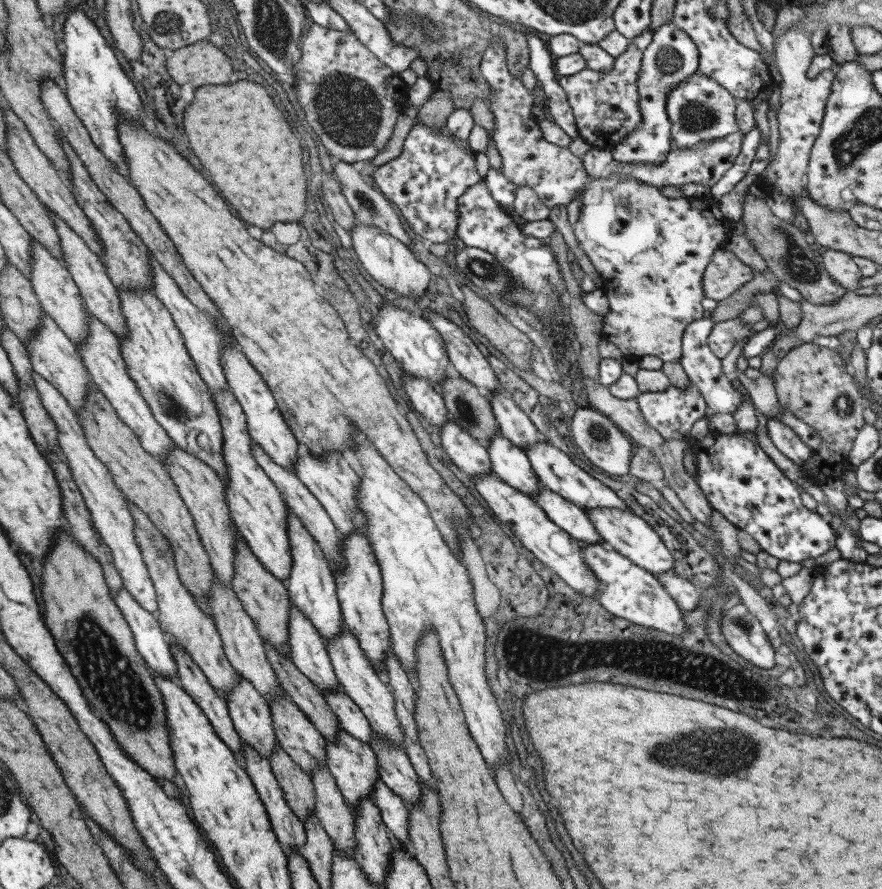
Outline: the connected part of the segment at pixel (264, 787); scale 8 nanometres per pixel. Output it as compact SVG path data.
M243 742L242 751L246 760L245 771L249 774L259 797L262 799L262 802L266 807L273 831L276 833L280 844L282 844L286 856L292 851L299 852L299 848L306 842L307 836L305 828L303 822L296 818L296 814L294 814L294 811L286 802L284 791L281 789L279 782L271 771L271 764L269 763L269 760L266 757L263 757L254 747L246 744L246 742Z

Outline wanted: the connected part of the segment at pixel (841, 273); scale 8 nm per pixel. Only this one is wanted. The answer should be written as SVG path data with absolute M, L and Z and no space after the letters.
M828 249L820 255L820 260L824 263L828 274L847 291L854 291L860 286L863 276L850 254Z

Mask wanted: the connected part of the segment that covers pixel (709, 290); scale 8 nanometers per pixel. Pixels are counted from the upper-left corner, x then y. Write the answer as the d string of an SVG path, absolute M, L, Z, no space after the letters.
M720 248L714 253L703 276L705 297L723 301L750 282L755 275L755 271L734 253Z

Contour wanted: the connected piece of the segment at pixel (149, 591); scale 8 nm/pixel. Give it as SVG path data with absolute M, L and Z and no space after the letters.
M36 371L31 373L36 390L42 401L42 406L48 411L58 429L57 439L59 448L61 448L61 454L67 460L73 481L77 484L79 493L84 499L86 509L90 511L94 527L96 527L100 537L102 537L104 543L111 551L115 567L122 578L124 589L134 597L134 600L137 600L142 605L142 608L157 614L159 610L157 594L152 579L150 579L146 563L142 558L142 551L138 549L138 543L136 543L136 537L134 537L134 526L136 525L134 525L134 519L130 515L130 508L127 505L128 500L113 481L107 466L90 448L82 425L77 419L77 414L66 398L41 374L38 374Z

